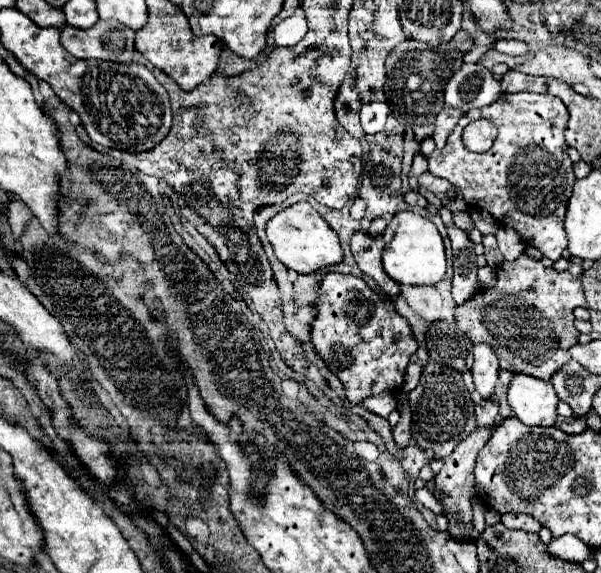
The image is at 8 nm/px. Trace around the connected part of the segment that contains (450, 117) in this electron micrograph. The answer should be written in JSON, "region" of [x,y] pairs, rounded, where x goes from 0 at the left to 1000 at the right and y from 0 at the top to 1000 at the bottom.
{"region":[[[744,185],[727,199],[720,244],[724,244],[724,251],[727,251],[727,258],[730,258],[730,262],[740,255],[744,237],[750,234],[750,227],[757,223],[757,216],[760,216],[760,209],[764,209],[767,202],[770,202],[770,195],[764,195],[760,188],[744,188]]]}

